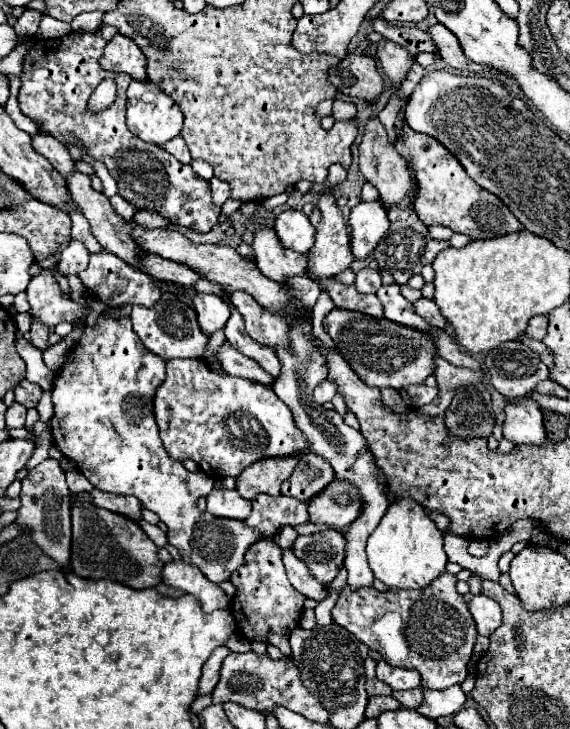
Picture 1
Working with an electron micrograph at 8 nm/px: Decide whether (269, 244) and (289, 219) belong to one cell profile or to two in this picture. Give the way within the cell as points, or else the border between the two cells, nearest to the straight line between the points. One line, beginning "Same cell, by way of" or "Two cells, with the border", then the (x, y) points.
Two cells, with the border (273, 227), (284, 248), (293, 250), (294, 252), (299, 252), (300, 254), (307, 254)

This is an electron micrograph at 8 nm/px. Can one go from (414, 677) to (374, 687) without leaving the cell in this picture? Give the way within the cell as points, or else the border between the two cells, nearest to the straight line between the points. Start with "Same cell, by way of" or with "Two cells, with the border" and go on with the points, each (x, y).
Two cells, with the border (375, 677), (378, 678), (378, 680), (381, 680), (382, 682), (388, 684), (388, 686), (392, 688), (393, 691)

